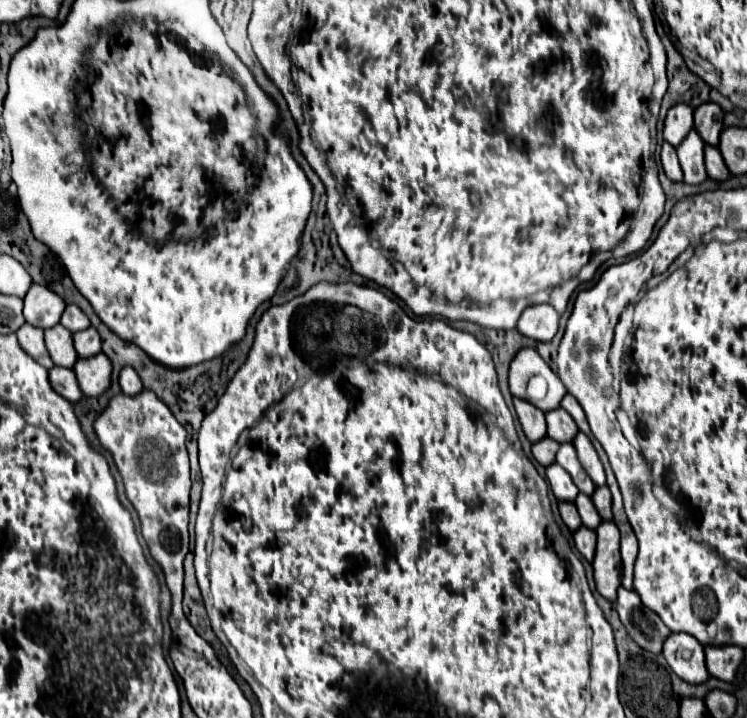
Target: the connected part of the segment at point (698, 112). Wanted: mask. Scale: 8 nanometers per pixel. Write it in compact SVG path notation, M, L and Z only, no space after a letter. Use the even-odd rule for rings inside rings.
M702 103L694 109L694 129L700 131L700 137L708 145L718 145L720 131L724 129L724 111L716 103Z

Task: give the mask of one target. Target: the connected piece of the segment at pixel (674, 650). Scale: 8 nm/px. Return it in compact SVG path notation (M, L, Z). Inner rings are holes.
M672 633L664 643L664 657L670 669L692 685L700 685L710 679L704 659L704 645L692 639L692 635Z

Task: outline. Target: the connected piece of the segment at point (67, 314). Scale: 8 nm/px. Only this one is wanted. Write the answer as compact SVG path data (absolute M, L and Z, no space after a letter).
M68 305L66 311L64 311L64 315L62 315L62 319L60 319L60 323L62 323L68 331L72 331L72 333L84 331L84 329L90 327L88 317L82 313L82 309L80 309L78 305Z

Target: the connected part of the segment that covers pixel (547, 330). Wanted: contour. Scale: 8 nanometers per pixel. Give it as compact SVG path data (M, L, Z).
M530 305L518 321L518 331L536 341L552 341L558 331L558 319L560 315L552 305Z

